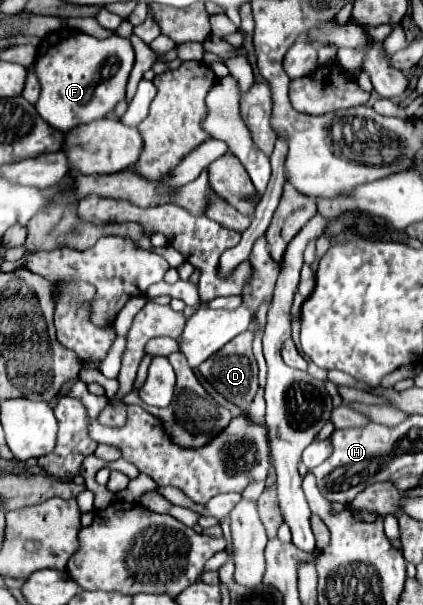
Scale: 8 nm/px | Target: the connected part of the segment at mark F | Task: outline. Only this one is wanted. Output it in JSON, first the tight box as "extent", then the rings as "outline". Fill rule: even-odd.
{"extent":[32,30,134,132],"outline":[[[68,30],[61,40],[57,33],[52,33],[41,43],[38,58],[32,64],[32,72],[36,72],[42,86],[42,98],[36,102],[36,110],[52,128],[60,132],[100,120],[124,100],[132,66],[134,50],[128,38],[110,36],[98,40],[84,32]],[[53,44],[56,46],[48,48]]]}

